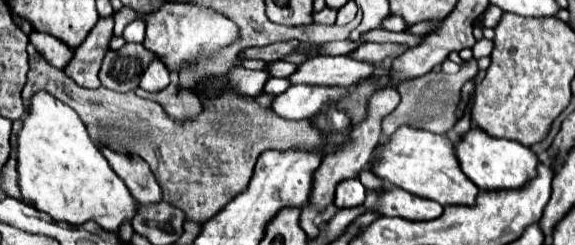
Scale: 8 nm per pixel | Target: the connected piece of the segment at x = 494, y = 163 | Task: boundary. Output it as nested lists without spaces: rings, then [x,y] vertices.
[[[472,125],[472,129],[466,135],[456,139],[454,153],[456,153],[456,159],[458,159],[464,175],[474,185],[478,185],[480,189],[486,189],[486,191],[516,189],[516,187],[522,187],[532,175],[536,175],[538,157],[526,145],[520,145],[518,141],[496,139],[476,125]]]

